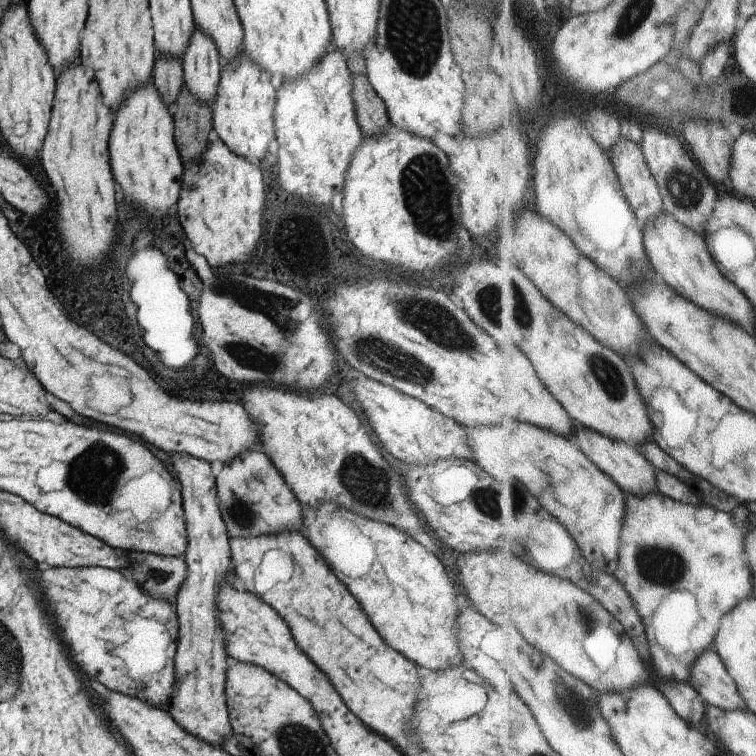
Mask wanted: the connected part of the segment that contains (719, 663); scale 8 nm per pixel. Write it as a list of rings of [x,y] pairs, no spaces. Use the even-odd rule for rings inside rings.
[[[705,650],[696,661],[689,680],[710,702],[728,710],[750,709],[739,683],[732,676],[724,657],[716,650]]]

